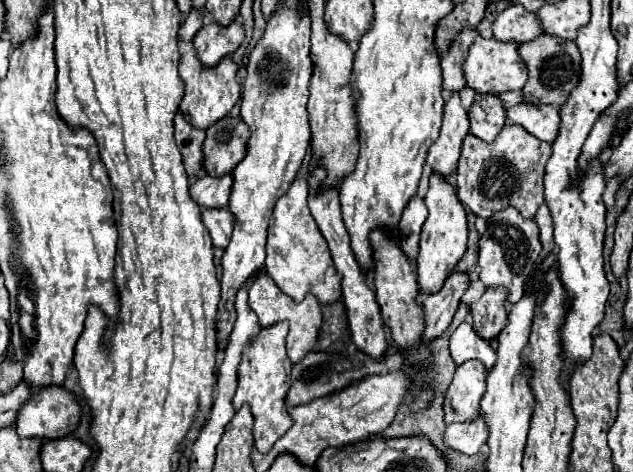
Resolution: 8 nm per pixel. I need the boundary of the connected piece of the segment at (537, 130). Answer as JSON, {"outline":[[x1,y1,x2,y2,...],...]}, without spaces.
{"outline":[[517,104,505,112,509,124,523,126,529,134,543,142,553,142,559,130,559,110,553,106,533,106]]}

